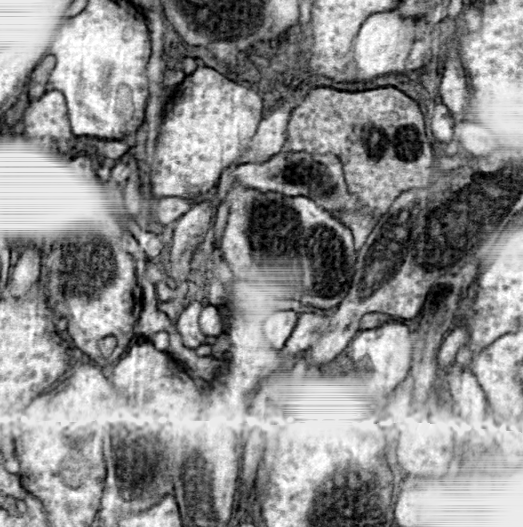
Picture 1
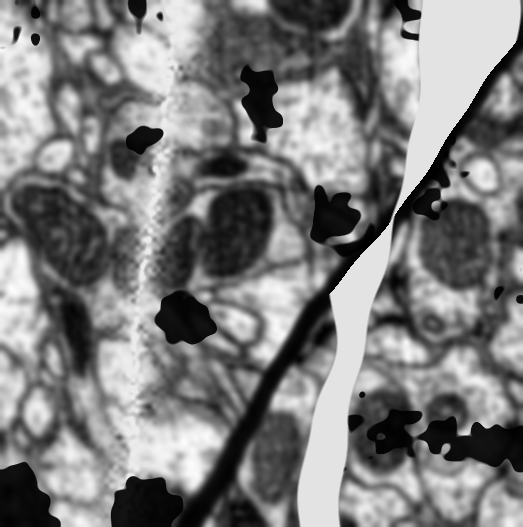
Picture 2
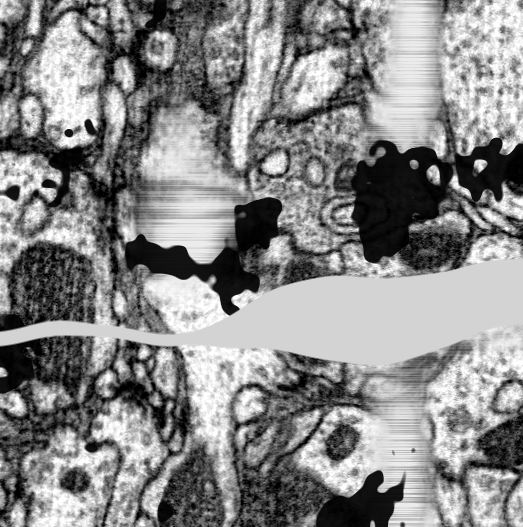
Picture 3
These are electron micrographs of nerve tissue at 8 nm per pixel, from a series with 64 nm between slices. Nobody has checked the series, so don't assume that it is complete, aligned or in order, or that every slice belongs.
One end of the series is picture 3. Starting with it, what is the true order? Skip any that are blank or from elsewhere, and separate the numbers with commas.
3, 2, 1

